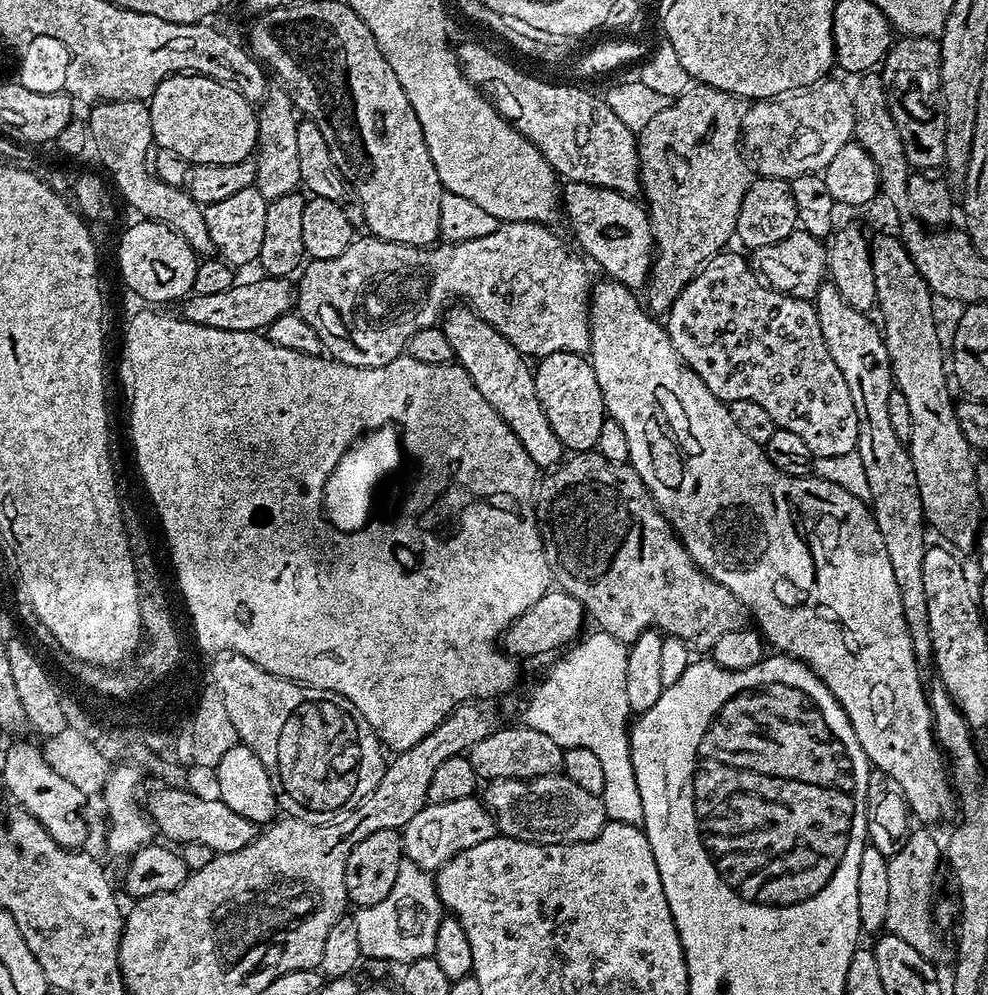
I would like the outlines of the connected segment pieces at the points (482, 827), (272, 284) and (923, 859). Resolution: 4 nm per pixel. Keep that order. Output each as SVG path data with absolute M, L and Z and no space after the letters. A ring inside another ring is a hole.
M467 796L453 802L426 804L402 830L401 845L405 857L424 871L436 872L458 853L497 834L496 819L487 805L476 796Z
M265 275L263 279L252 280L249 284L237 282L230 290L222 290L219 294L189 295L179 305L179 315L198 326L232 330L237 334L256 334L267 330L275 319L293 311L294 284L291 279L278 276Z
M924 826L917 827L908 835L906 846L898 854L888 857L886 874L890 881L890 906L886 909L887 931L893 936L910 942L918 954L940 966L950 956L950 948L944 945L936 933L936 920L932 917L932 899L936 896L936 875L942 868L942 844L935 840Z

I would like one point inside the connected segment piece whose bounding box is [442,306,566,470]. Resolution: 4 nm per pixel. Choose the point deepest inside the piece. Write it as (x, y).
(499, 372)

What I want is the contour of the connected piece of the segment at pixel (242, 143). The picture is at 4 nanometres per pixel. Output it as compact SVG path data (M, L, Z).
M195 74L168 76L160 83L158 90L154 90L147 105L155 147L178 154L178 158L188 161L189 165L242 162L257 151L261 121L256 120L256 112L252 109L255 108L253 101L242 98L242 94L238 94L238 90L231 84L223 84L209 76Z

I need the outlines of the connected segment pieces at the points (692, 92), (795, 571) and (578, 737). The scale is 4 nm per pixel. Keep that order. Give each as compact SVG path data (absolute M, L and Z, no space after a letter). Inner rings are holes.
M696 82L691 86L693 88L686 89L677 100L673 99L668 107L662 110L662 114L657 114L649 124L642 126L636 142L638 158L640 159L640 192L642 193L643 203L646 205L648 221L652 224L652 238L654 241L654 259L646 283L646 293L648 292L648 304L646 300L646 308L647 311L652 314L667 313L668 307L674 303L681 289L692 280L699 269L704 267L704 261L709 260L712 256L716 255L717 252L723 252L729 247L728 239L731 241L733 237L735 237L738 210L740 209L742 198L746 194L750 183L750 175L748 176L748 172L750 173L750 164L741 148L741 101L728 92L712 88L709 84Z
M603 282L604 284L593 283L590 288L590 303L588 305L588 326L592 330L592 343L590 345L590 359L592 362L592 369L594 374L598 378L598 386L602 390L602 398L604 399L604 407L607 415L618 422L618 426L622 426L623 432L626 434L626 446L628 447L628 463L632 465L634 471L636 471L642 478L642 482L648 488L648 493L651 494L652 499L656 502L656 507L660 509L668 518L668 523L672 526L672 531L679 536L680 541L684 544L684 549L690 554L690 558L694 558L694 562L699 566L706 575L710 578L714 578L714 582L718 582L722 586L726 586L726 590L730 590L730 594L734 594L734 598L738 598L748 607L751 619L754 621L755 627L759 629L761 633L766 637L767 643L772 644L777 653L787 654L789 656L795 656L797 660L807 664L812 669L814 675L823 682L830 690L830 694L834 694L834 698L842 706L842 710L850 718L852 723L852 729L854 734L858 738L858 742L862 746L864 753L868 755L868 763L873 769L890 774L890 778L894 778L894 782L898 782L898 786L902 786L904 791L904 797L908 803L909 809L917 821L923 822L925 825L933 826L939 820L944 820L948 815L957 811L957 795L953 791L952 782L950 779L949 769L946 767L945 753L942 751L940 745L936 741L936 735L933 732L933 720L932 710L929 704L929 693L924 692L924 684L922 681L922 674L918 670L916 665L916 659L914 658L914 646L910 642L910 630L906 630L906 618L902 614L902 594L898 594L898 582L894 582L894 570L890 566L890 554L886 554L886 545L882 543L882 534L878 530L876 525L876 519L872 516L869 505L863 500L854 498L854 494L850 494L846 490L842 490L842 486L834 486L830 482L820 479L819 476L812 474L807 476L788 476L785 472L779 472L770 461L768 461L768 453L763 447L754 442L750 442L750 438L746 438L746 434L742 434L742 430L738 430L738 426L734 422L734 418L730 418L728 413L728 404L725 401L719 400L714 394L710 394L710 390L706 390L706 386L702 382L702 378L698 378L698 374L694 374L694 370L690 370L688 365L683 363L680 356L674 350L674 346L670 342L668 337L668 329L663 323L660 324L655 315L649 314L636 301L637 293L631 288L627 288L625 284L617 284L615 282Z
M604 632L593 633L589 640L581 639L565 651L564 660L545 674L544 681L532 692L532 701L524 708L528 719L525 721L527 727L550 734L562 749L594 750L598 762L602 762L602 774L606 774L602 799L609 821L640 826L644 822L642 794L638 794L632 769L630 713L626 702L628 648Z

